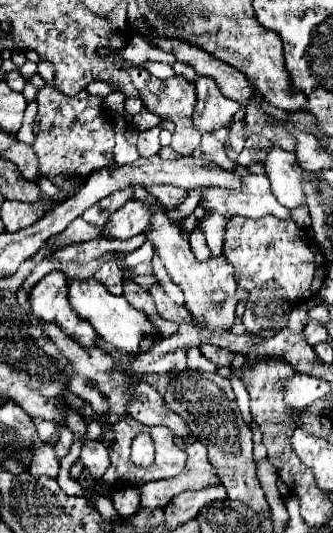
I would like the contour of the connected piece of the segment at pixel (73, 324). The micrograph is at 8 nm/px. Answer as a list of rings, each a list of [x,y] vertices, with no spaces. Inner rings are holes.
[[[52,271],[46,277],[42,277],[28,291],[30,307],[38,319],[44,319],[44,323],[60,327],[72,341],[84,347],[96,347],[96,331],[90,327],[88,321],[80,319],[68,303],[64,291],[64,277],[66,275],[62,271]]]

